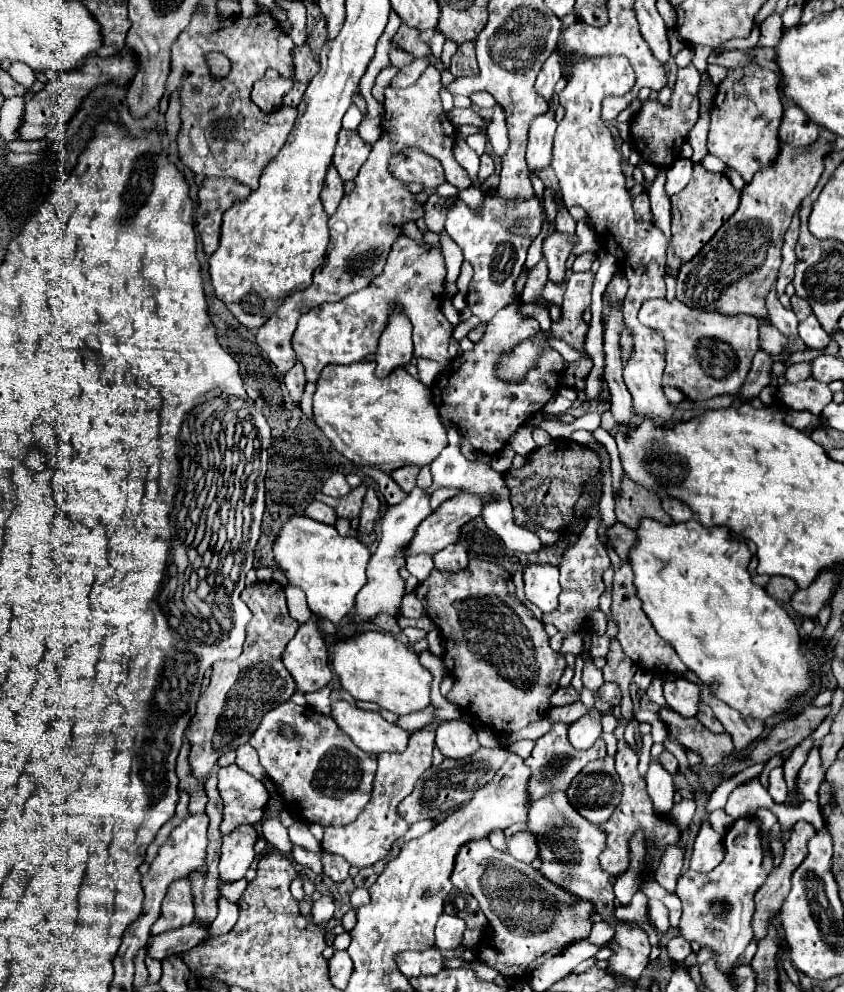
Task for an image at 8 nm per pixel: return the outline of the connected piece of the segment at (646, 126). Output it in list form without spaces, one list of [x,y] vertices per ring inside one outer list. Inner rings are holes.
[[[693,63],[679,69],[677,83],[673,87],[671,103],[667,107],[663,107],[659,101],[645,101],[641,111],[631,119],[633,145],[643,155],[643,159],[647,163],[655,165],[657,169],[669,169],[673,165],[673,161],[679,157],[681,145],[687,141],[689,129],[697,123],[697,117],[699,117],[699,99],[697,99],[699,83],[701,83],[701,75]]]

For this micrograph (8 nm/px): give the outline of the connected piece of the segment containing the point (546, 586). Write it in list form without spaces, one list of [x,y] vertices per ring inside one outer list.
[[[529,565],[523,569],[525,593],[543,613],[555,611],[559,603],[559,569],[553,565]]]

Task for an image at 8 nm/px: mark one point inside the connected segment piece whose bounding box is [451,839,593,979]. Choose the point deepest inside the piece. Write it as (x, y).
(530, 918)

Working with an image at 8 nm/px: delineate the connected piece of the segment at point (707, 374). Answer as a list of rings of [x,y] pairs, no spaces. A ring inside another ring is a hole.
[[[645,301],[639,321],[663,333],[667,341],[667,367],[663,385],[679,389],[691,401],[709,401],[717,395],[735,395],[743,385],[751,361],[759,349],[759,321],[749,315],[727,317],[689,309],[681,301]]]

